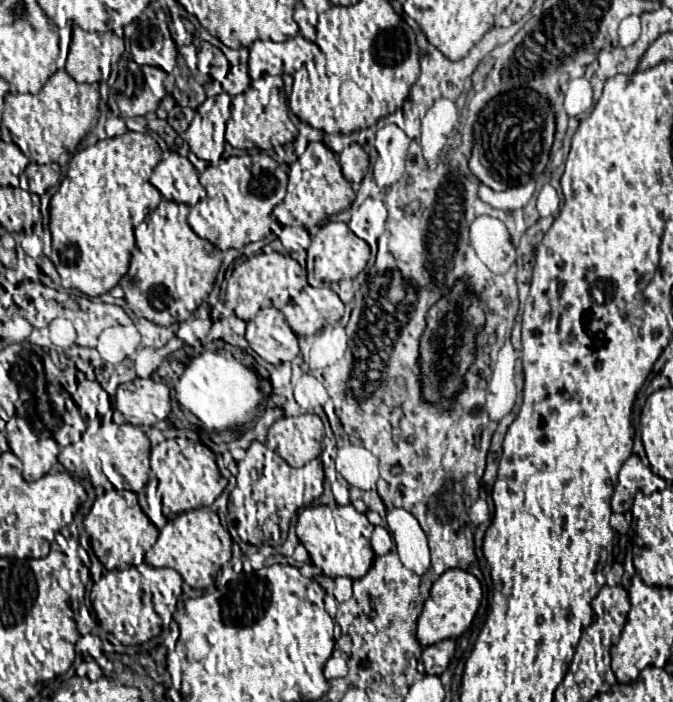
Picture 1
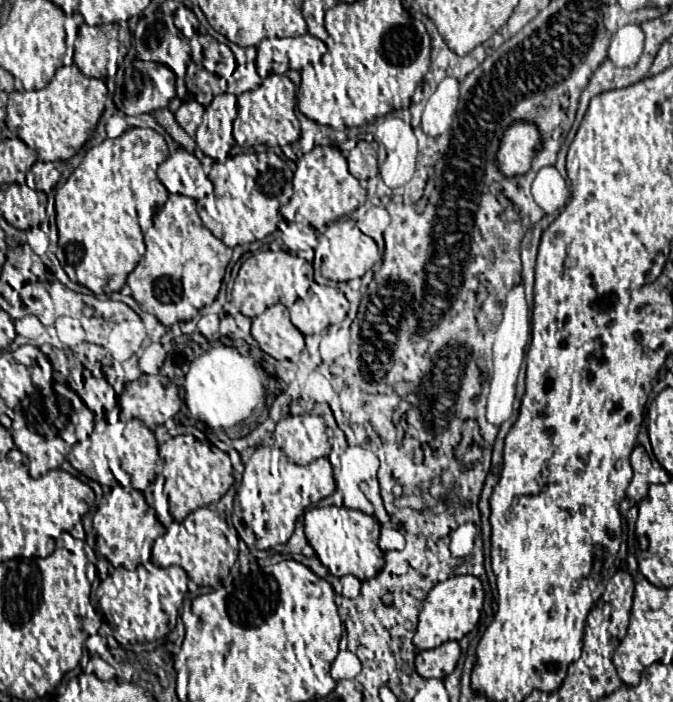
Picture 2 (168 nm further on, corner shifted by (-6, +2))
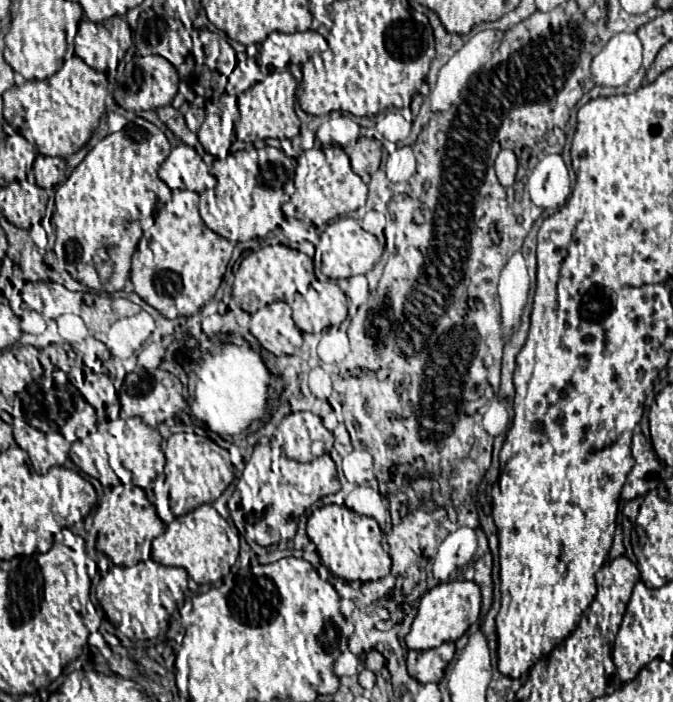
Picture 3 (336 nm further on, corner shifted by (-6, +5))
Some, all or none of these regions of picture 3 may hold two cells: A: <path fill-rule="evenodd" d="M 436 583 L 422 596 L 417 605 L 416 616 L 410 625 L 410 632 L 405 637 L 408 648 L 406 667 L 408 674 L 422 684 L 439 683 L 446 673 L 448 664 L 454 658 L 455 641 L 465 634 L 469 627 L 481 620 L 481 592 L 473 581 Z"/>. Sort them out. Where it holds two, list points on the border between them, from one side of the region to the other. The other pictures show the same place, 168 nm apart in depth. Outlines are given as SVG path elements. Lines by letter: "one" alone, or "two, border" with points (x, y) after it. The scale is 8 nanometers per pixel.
A: two, border (454, 642), (445, 641), (428, 649), (411, 649), (408, 651)

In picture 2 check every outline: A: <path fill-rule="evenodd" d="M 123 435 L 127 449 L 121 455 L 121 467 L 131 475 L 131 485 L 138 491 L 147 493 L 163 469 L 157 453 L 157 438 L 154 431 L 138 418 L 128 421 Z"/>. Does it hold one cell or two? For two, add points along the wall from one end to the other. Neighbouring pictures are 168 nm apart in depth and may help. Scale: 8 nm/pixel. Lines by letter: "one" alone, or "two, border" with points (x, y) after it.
A: one

